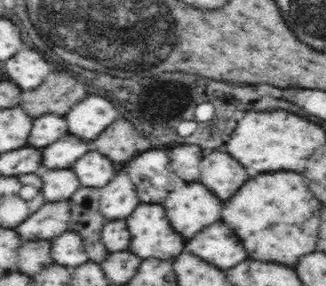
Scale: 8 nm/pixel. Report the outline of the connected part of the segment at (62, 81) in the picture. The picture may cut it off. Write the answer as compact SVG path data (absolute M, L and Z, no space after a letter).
M53 72L45 78L45 82L31 90L21 94L21 108L27 110L31 116L41 114L67 114L73 104L83 100L87 96L81 82L77 82L67 72Z

